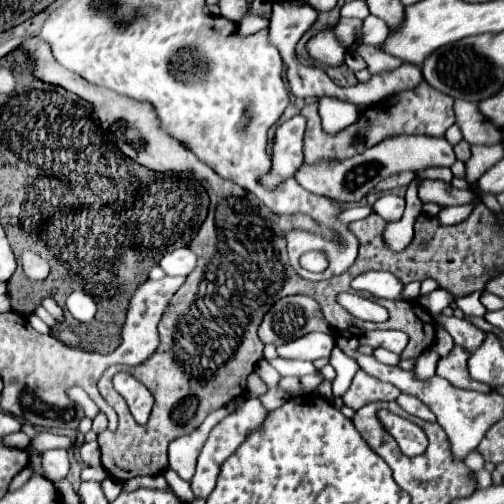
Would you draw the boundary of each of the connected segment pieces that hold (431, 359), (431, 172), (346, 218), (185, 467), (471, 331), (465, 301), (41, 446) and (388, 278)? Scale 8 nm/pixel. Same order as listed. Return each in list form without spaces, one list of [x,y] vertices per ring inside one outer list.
[[[428,349],[421,353],[413,369],[416,377],[425,380],[434,376],[438,360],[439,356],[433,349]]]
[[[427,167],[427,169],[423,169],[423,171],[415,171],[415,177],[417,179],[443,179],[443,181],[451,181],[451,177],[453,177],[453,173],[451,173],[451,169],[447,169],[447,167]]]
[[[353,204],[345,209],[342,209],[341,213],[338,216],[338,221],[342,223],[350,223],[356,220],[364,219],[369,216],[371,213],[374,213],[371,206],[365,204]]]
[[[233,399],[231,403],[227,403],[225,407],[217,409],[215,413],[211,413],[193,433],[183,435],[179,439],[175,439],[169,445],[169,467],[185,481],[191,481],[193,473],[195,473],[195,463],[197,463],[197,455],[203,447],[203,443],[207,441],[207,435],[211,431],[211,427],[215,423],[219,423],[227,413],[231,413],[235,409],[237,399]]]
[[[451,315],[451,317],[441,317],[441,323],[449,331],[449,335],[453,337],[455,345],[463,347],[471,355],[485,343],[485,333],[481,329],[473,327],[471,323],[467,323],[465,319]]]
[[[471,293],[469,297],[461,297],[457,303],[457,307],[465,313],[465,315],[475,315],[475,317],[483,317],[485,315],[485,307],[479,301],[481,293]]]
[[[39,433],[35,437],[35,447],[43,453],[49,447],[69,447],[69,437],[61,437],[61,435],[53,435],[53,433]]]
[[[365,271],[351,281],[355,291],[369,291],[379,299],[405,300],[402,295],[403,283],[387,271]]]

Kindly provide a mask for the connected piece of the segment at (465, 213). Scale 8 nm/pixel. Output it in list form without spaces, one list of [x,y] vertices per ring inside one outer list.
[[[463,205],[443,207],[443,209],[439,211],[437,219],[439,219],[439,223],[441,223],[441,225],[457,225],[457,223],[465,221],[465,219],[471,215],[471,211],[473,211],[473,209],[475,209],[475,207],[463,207]]]

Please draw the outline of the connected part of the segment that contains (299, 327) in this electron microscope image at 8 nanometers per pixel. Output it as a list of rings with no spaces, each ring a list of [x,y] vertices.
[[[289,295],[275,301],[259,325],[261,341],[275,345],[311,331],[331,333],[331,327],[323,319],[317,303],[305,295]]]

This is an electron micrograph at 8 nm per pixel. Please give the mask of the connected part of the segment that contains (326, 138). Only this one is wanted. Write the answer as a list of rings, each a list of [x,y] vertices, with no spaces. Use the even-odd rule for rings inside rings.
[[[423,81],[413,89],[395,93],[379,103],[373,103],[365,107],[359,113],[359,119],[337,131],[337,133],[325,133],[317,115],[317,105],[305,105],[301,109],[301,115],[307,119],[305,127],[305,163],[321,163],[321,161],[343,161],[351,159],[365,149],[377,145],[379,141],[391,137],[391,135],[433,135],[443,137],[445,129],[455,123],[453,113],[453,99],[439,93],[437,89],[429,89],[429,85]]]

